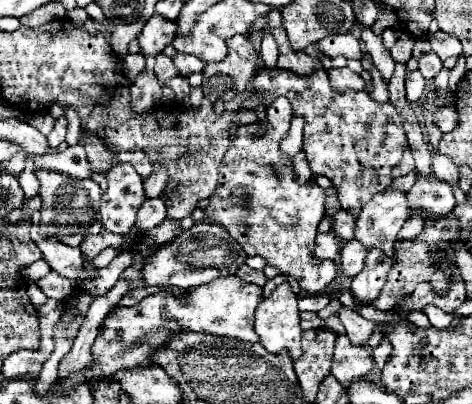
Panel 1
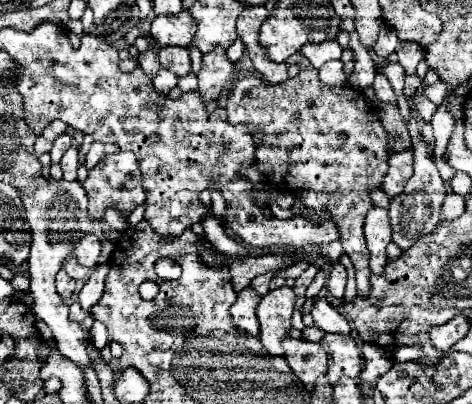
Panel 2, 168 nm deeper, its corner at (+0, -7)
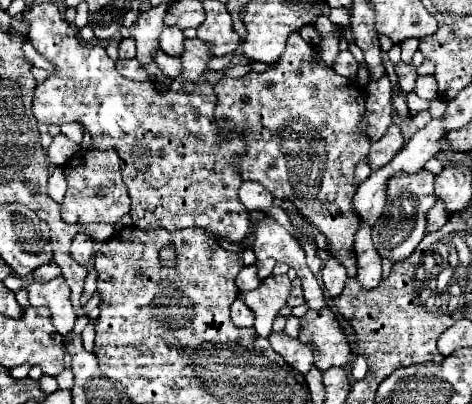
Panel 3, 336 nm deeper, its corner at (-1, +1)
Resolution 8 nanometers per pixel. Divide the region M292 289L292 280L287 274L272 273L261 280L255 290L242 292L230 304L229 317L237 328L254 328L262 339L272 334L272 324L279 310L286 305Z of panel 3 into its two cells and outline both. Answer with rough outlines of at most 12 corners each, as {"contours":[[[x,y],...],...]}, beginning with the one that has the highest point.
{"contours":[[[272,273],[255,290],[242,292],[253,311],[252,328],[262,339],[286,305],[292,289],[287,274]],[[242,300],[230,304],[229,317],[237,328],[250,328],[254,314]]]}

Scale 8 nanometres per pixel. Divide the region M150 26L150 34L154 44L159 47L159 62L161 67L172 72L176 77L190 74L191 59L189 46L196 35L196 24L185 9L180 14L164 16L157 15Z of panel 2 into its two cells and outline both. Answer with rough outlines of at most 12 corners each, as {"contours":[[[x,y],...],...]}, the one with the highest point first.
{"contours":[[[185,9],[157,15],[150,34],[159,49],[189,47],[196,24]],[[189,47],[159,49],[161,67],[176,77],[190,74]]]}

